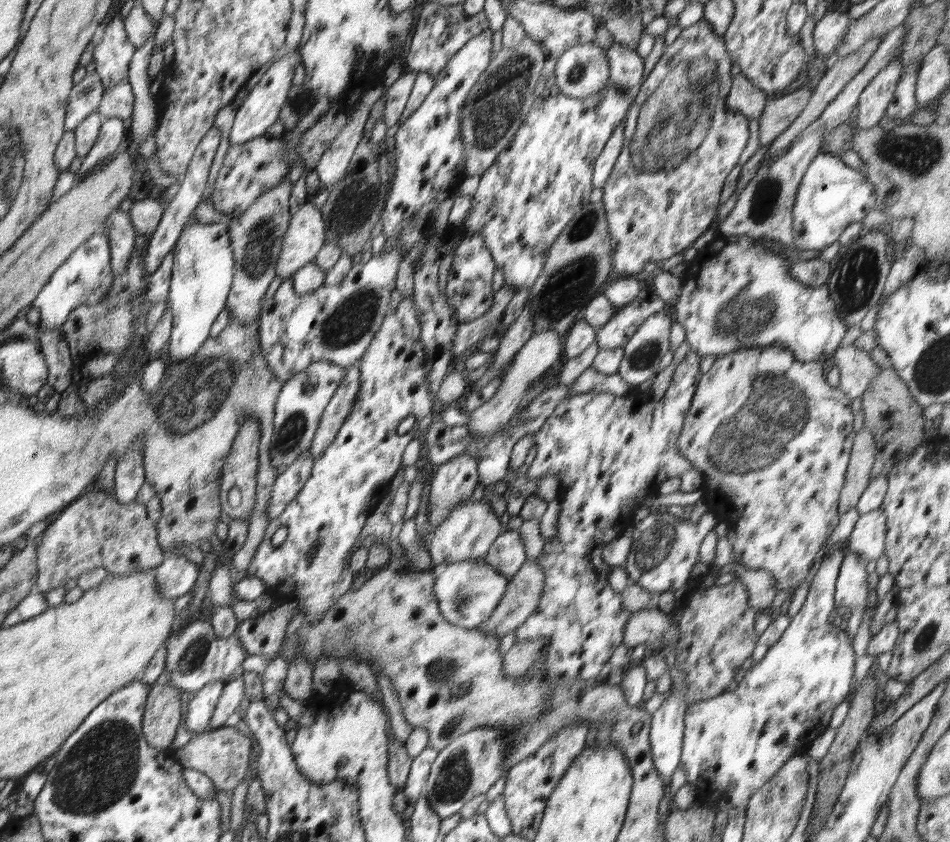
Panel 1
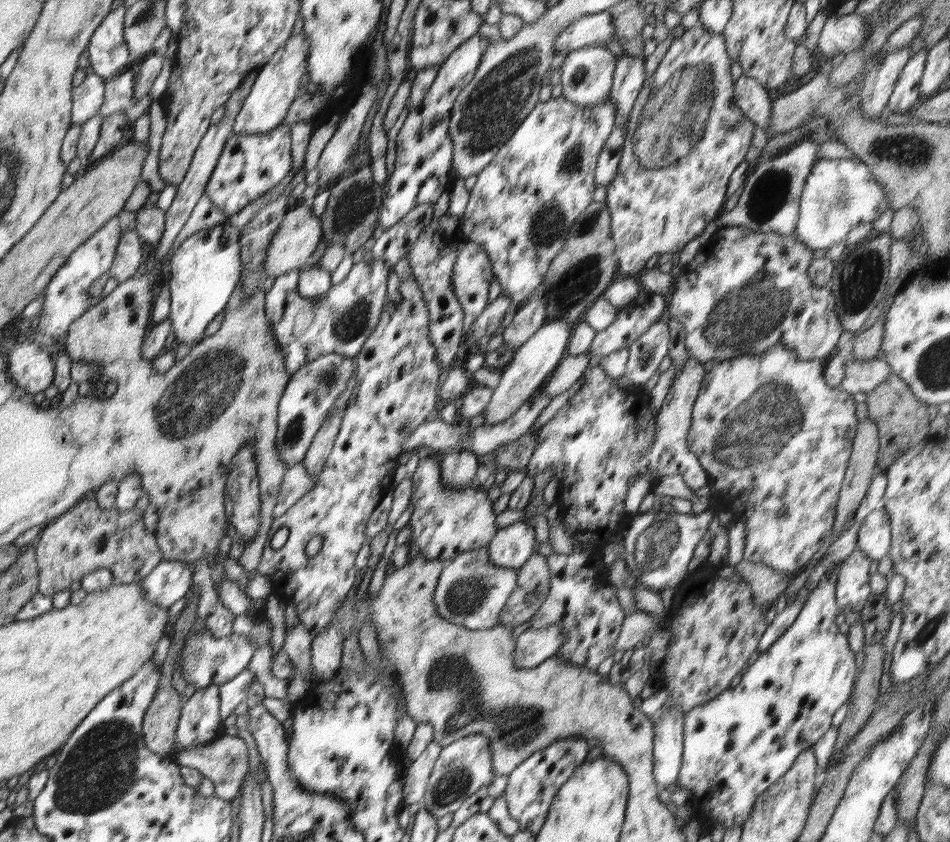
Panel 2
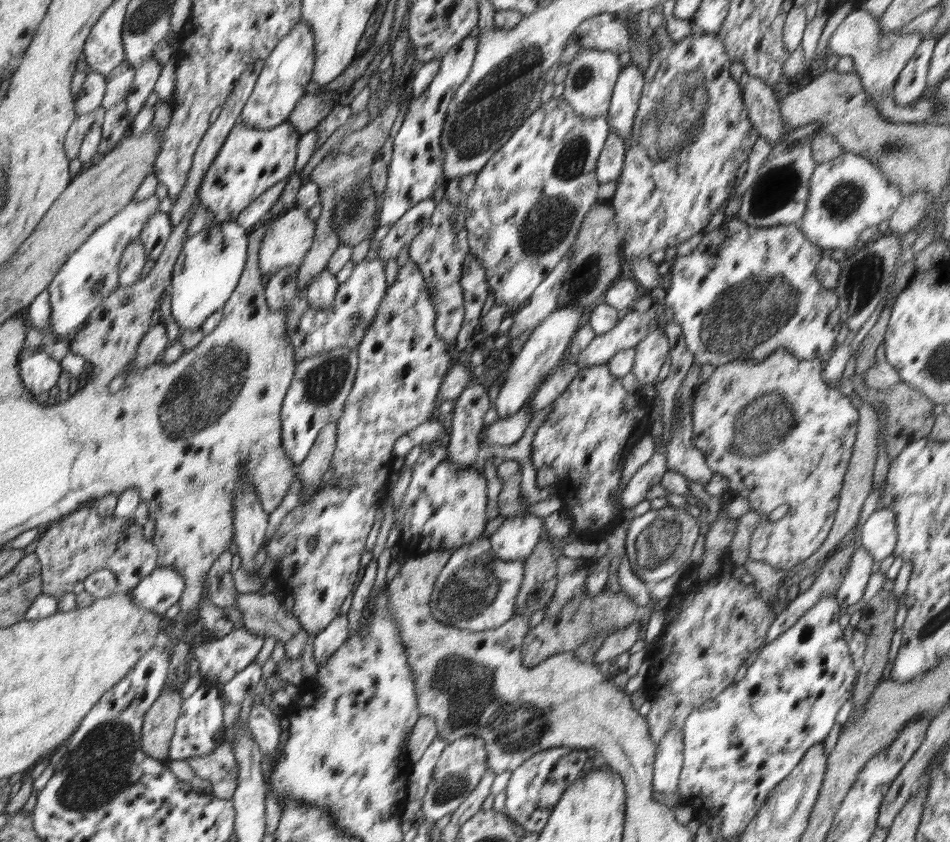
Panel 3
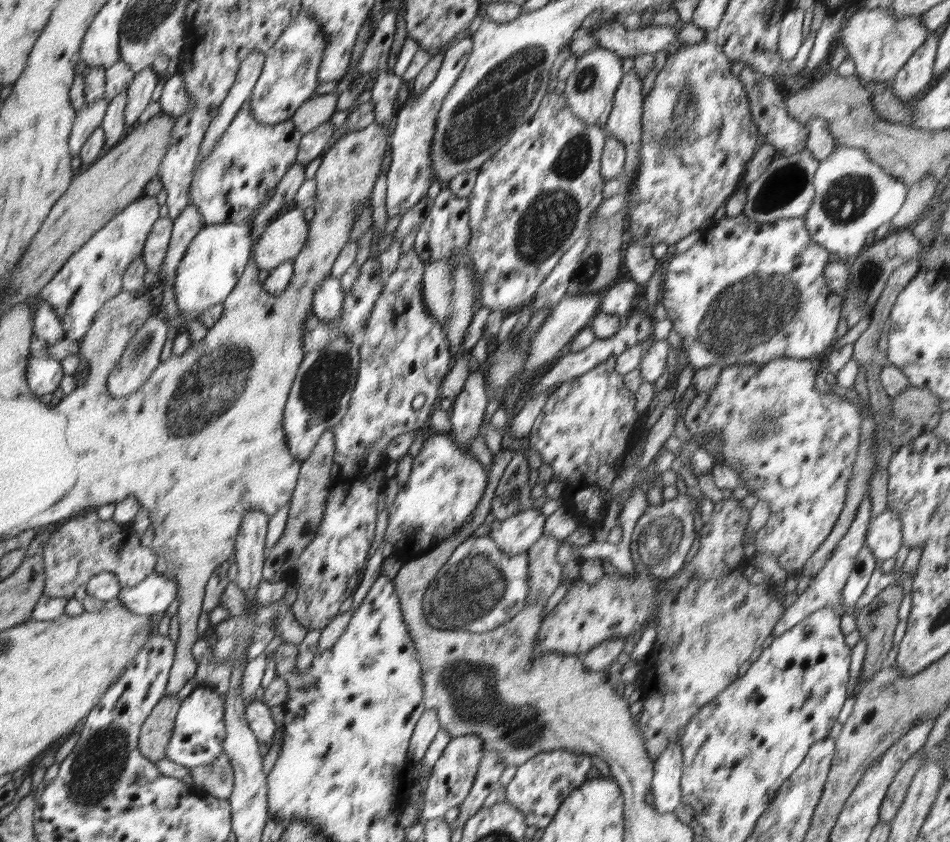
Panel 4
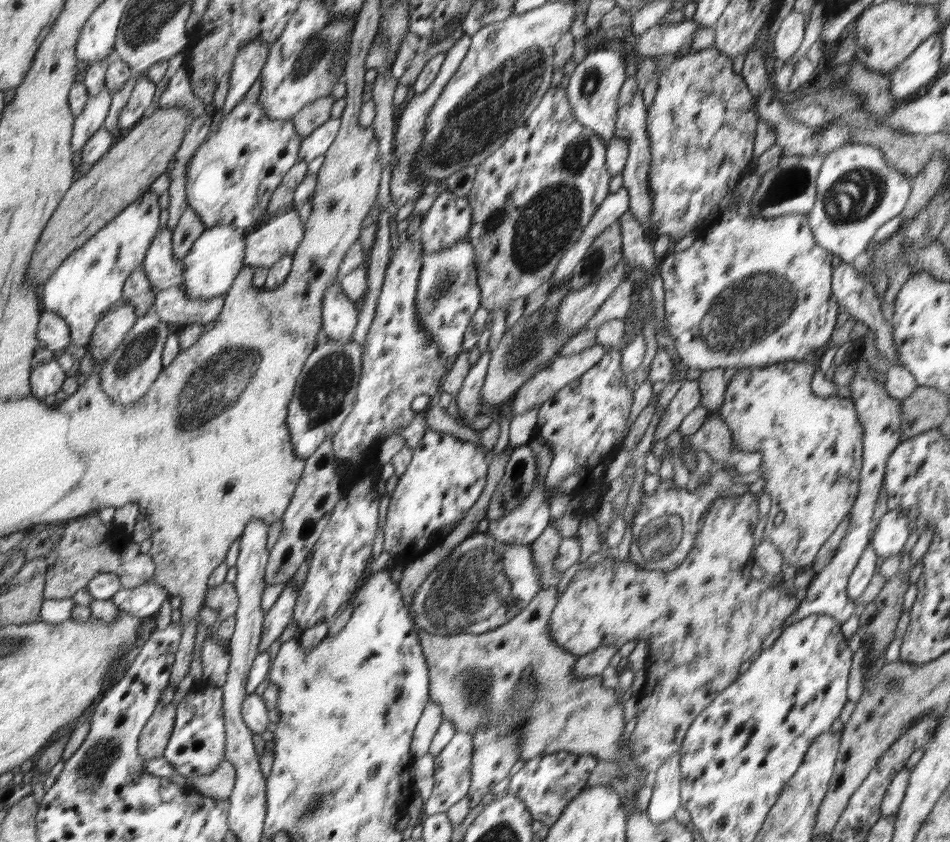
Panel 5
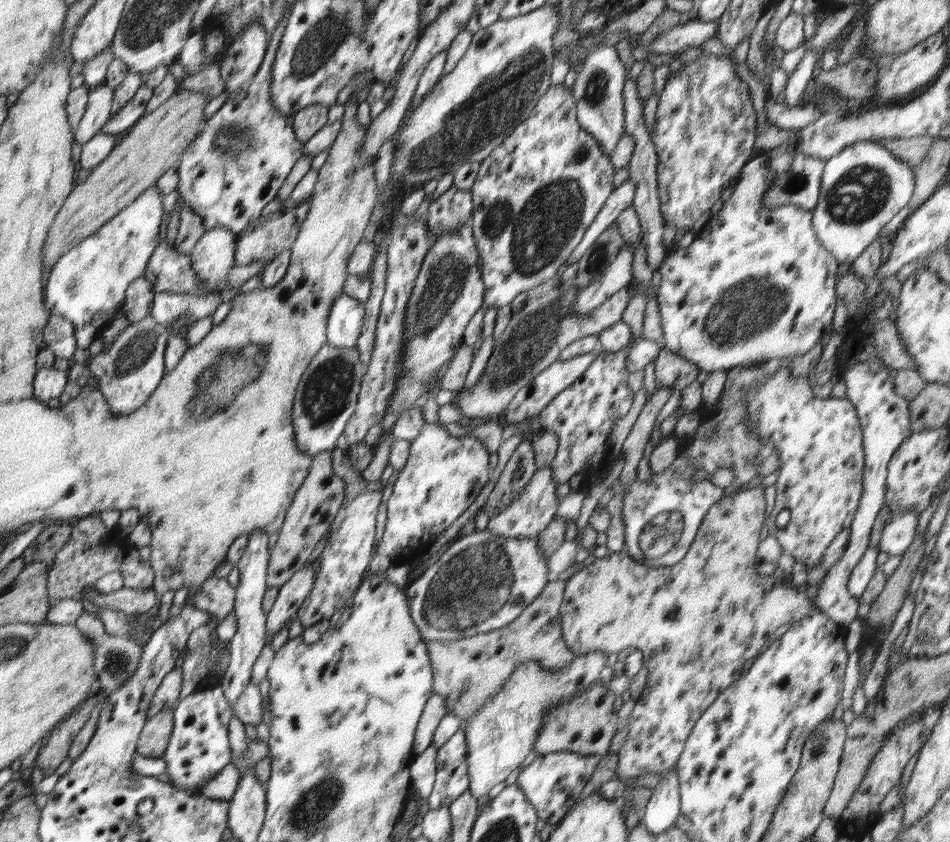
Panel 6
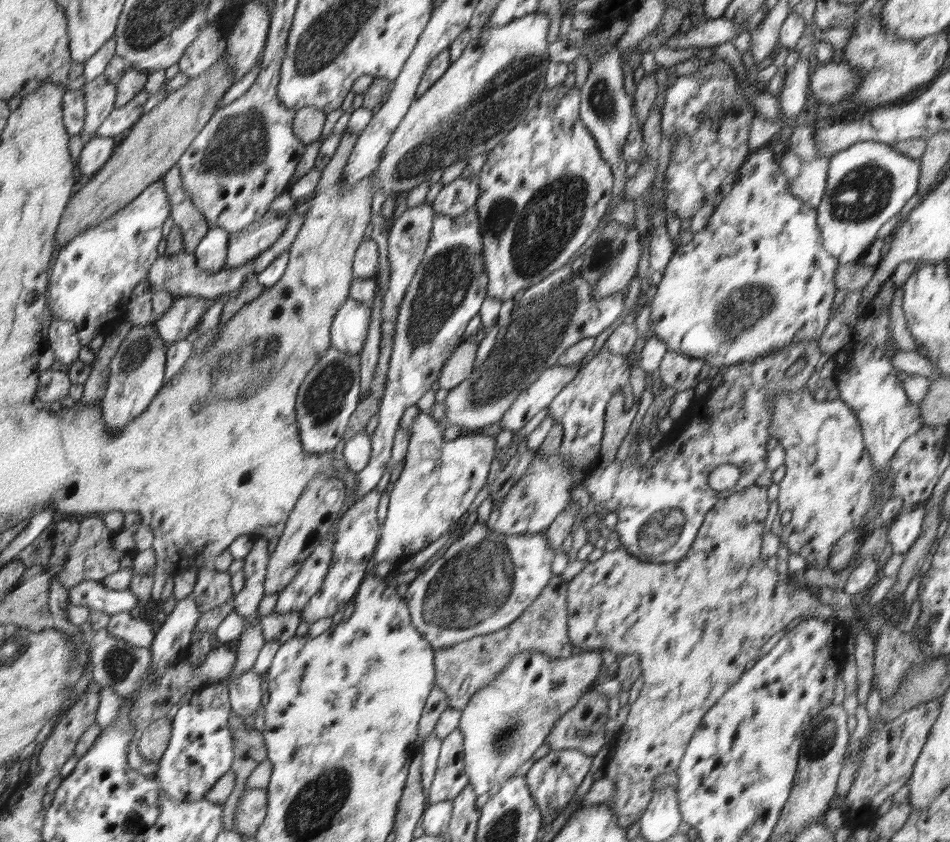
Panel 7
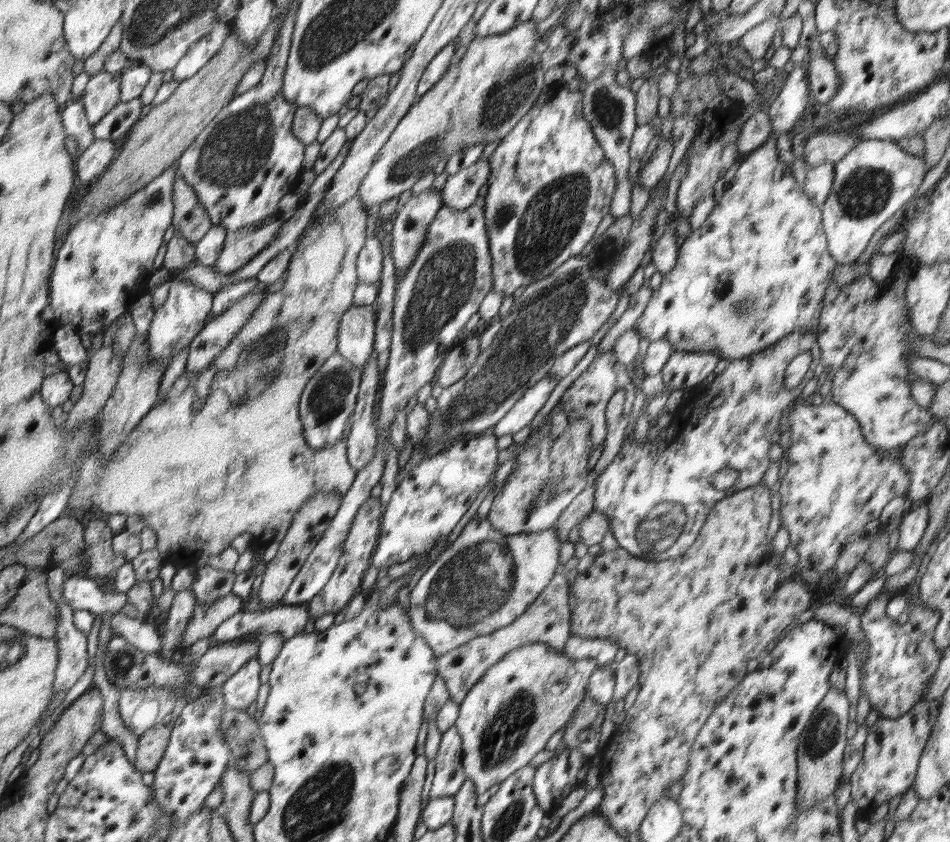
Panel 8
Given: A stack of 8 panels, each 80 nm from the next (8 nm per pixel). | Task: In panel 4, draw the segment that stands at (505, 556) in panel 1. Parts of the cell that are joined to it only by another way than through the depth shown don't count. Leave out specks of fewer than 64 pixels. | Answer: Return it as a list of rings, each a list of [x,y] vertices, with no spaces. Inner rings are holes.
[[[540,508],[525,510],[495,523],[491,537],[506,555],[528,552],[544,534],[546,517],[540,513]]]

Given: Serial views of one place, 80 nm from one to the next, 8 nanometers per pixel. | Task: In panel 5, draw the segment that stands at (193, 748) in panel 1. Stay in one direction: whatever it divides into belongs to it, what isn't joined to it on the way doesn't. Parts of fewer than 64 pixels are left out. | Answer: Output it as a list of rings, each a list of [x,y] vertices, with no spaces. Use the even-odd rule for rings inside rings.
[[[222,760],[218,768],[210,771],[210,774],[194,778],[192,788],[202,796],[214,799],[229,799],[233,793],[236,782],[236,769],[228,760]]]

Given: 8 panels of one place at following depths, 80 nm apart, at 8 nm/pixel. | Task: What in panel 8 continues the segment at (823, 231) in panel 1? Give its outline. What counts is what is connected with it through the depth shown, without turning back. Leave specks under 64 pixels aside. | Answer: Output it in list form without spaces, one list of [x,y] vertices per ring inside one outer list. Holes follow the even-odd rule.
[[[892,138],[860,141],[834,163],[832,188],[820,207],[828,252],[839,264],[854,263],[874,232],[903,204],[920,195],[918,190],[928,172],[923,157],[911,155],[896,142]]]

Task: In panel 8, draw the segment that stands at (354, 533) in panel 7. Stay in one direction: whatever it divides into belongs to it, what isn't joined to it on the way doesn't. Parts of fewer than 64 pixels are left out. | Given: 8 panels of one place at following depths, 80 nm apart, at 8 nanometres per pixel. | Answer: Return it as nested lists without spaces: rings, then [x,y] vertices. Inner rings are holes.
[[[376,497],[365,500],[356,512],[350,532],[346,535],[343,544],[342,556],[336,568],[324,585],[324,588],[308,602],[309,619],[315,622],[324,614],[340,613],[347,606],[352,597],[360,590],[364,572],[372,565],[371,559],[375,552],[381,525],[382,510]]]

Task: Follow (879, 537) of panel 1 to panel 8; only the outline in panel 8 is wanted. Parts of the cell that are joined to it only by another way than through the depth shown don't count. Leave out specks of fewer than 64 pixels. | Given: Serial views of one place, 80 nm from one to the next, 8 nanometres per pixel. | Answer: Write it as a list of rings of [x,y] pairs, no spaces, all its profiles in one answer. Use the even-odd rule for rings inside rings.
[[[926,503],[917,504],[910,513],[903,516],[899,525],[899,538],[896,551],[912,551],[919,543],[928,524],[929,508]]]

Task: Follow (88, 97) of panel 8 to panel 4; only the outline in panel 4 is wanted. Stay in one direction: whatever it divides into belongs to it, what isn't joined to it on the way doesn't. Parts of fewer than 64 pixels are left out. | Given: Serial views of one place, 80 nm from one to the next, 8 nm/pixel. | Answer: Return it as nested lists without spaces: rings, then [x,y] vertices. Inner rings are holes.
[[[103,97],[94,104],[86,104],[77,114],[72,134],[69,136],[69,151],[74,156],[79,154],[82,145],[103,121],[109,102]]]

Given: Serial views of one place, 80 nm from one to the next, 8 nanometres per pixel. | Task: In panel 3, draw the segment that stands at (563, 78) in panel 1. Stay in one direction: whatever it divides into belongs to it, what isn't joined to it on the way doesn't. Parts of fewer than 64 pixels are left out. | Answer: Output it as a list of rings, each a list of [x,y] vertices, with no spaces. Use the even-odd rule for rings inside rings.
[[[597,48],[582,49],[569,63],[562,97],[568,105],[583,117],[596,118],[600,115],[606,115],[620,72],[622,72],[622,66],[620,66],[618,53]]]

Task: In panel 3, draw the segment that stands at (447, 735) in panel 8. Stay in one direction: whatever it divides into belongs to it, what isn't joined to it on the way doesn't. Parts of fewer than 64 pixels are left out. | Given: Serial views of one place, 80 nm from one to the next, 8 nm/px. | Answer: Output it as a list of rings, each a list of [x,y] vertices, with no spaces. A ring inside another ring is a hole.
[[[465,736],[446,745],[446,749],[442,752],[436,767],[434,768],[427,792],[423,797],[423,805],[419,815],[425,818],[426,822],[436,822],[447,814],[453,814],[464,800],[476,789],[480,779],[484,777],[486,769],[488,769],[487,754],[485,752],[485,740],[477,736]]]

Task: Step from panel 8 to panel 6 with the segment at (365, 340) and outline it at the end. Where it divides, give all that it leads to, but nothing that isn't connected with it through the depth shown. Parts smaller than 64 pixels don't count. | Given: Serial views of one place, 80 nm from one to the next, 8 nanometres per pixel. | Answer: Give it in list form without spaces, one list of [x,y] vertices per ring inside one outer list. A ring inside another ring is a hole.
[[[340,294],[328,314],[326,343],[338,348],[355,348],[366,318],[365,304]]]

